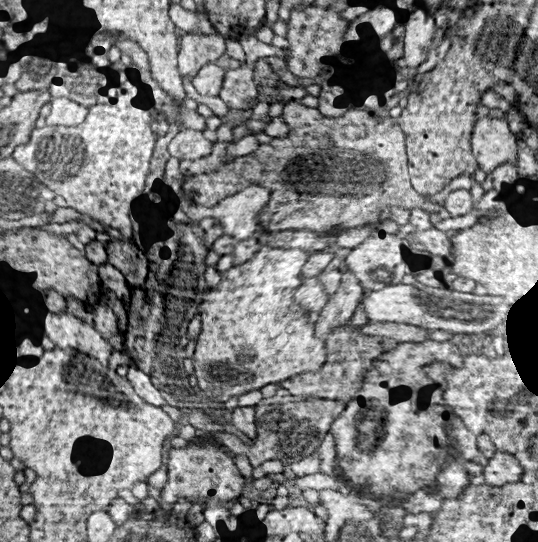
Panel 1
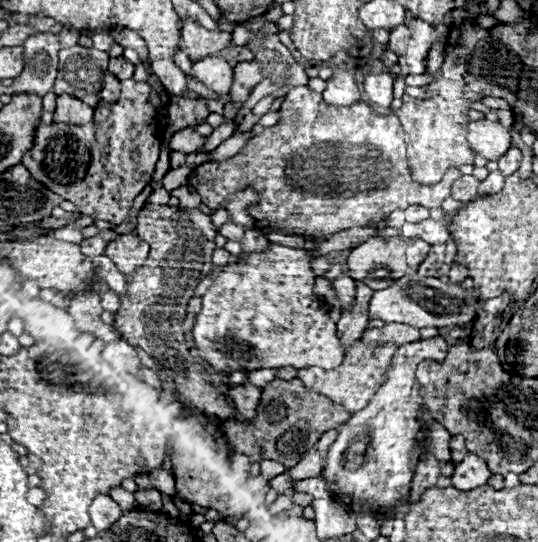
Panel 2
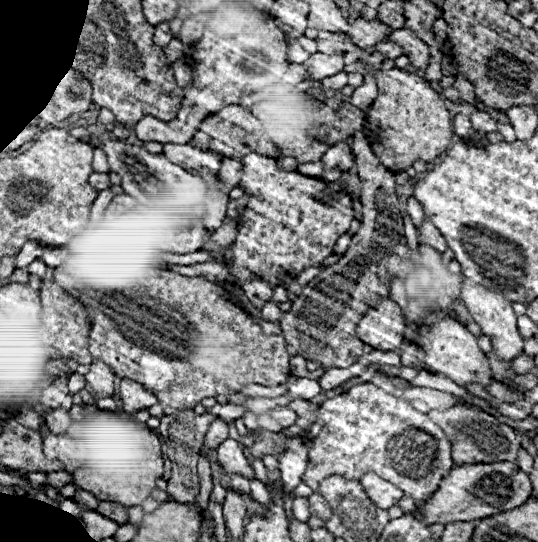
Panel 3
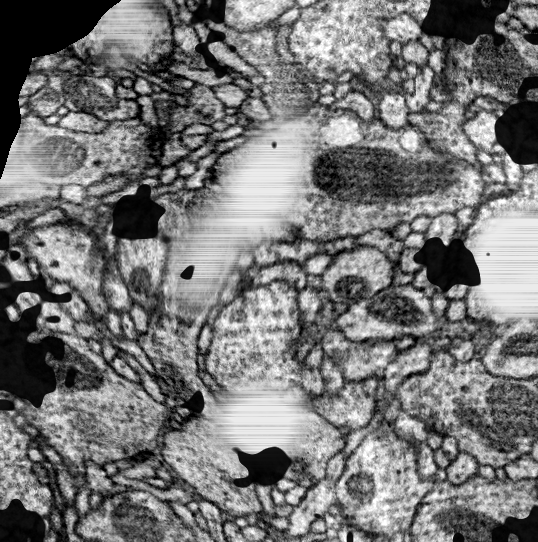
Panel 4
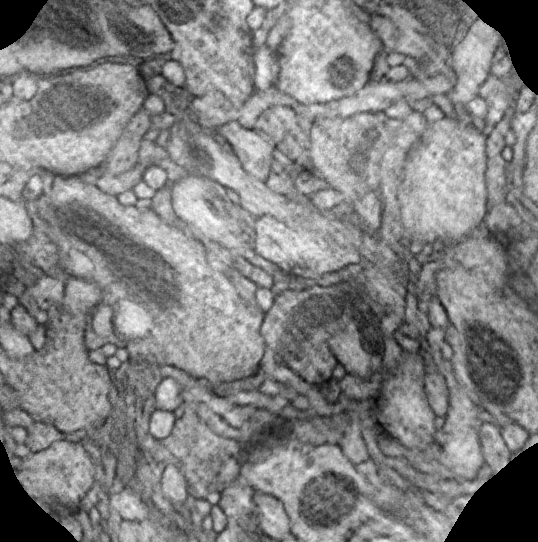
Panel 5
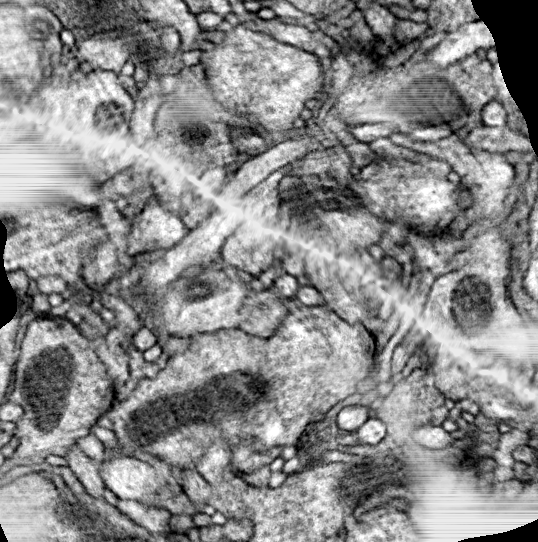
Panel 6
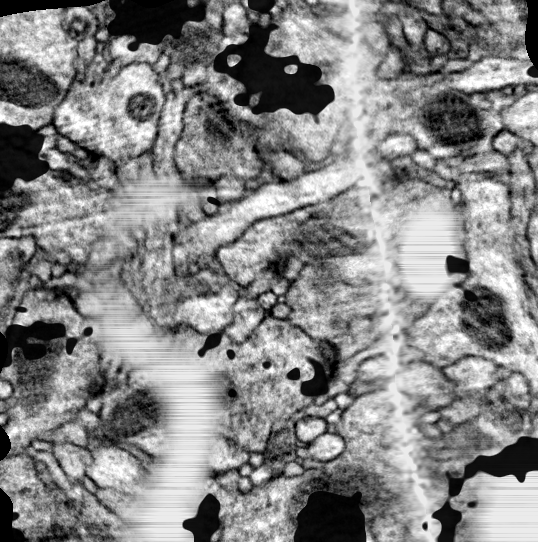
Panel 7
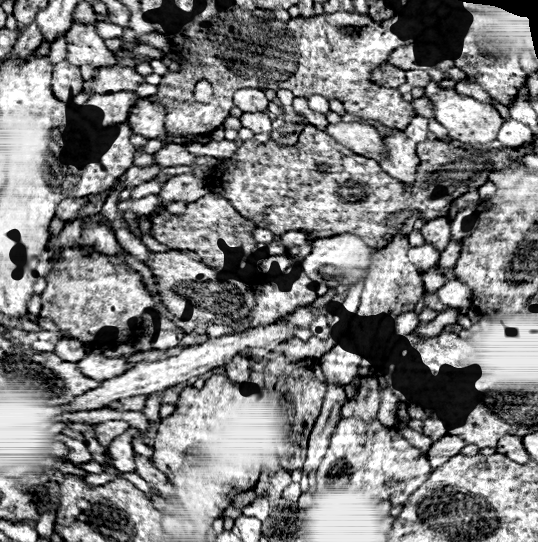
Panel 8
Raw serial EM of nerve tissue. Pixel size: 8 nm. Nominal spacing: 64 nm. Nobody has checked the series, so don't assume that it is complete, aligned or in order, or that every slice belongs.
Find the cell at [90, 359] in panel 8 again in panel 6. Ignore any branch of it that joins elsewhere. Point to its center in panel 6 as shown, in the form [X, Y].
[367, 132]

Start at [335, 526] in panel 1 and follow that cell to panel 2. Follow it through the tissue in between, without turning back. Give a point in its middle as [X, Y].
[334, 520]

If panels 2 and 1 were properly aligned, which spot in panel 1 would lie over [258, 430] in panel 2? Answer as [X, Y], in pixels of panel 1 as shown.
[257, 436]

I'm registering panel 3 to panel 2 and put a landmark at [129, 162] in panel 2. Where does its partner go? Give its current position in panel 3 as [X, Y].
[346, 421]

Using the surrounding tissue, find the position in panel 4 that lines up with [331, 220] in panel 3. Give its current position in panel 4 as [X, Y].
[223, 367]

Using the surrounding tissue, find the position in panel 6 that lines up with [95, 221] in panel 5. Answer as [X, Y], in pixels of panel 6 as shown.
[160, 408]

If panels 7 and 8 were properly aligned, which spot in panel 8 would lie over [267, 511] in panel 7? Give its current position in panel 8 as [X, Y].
[316, 72]

